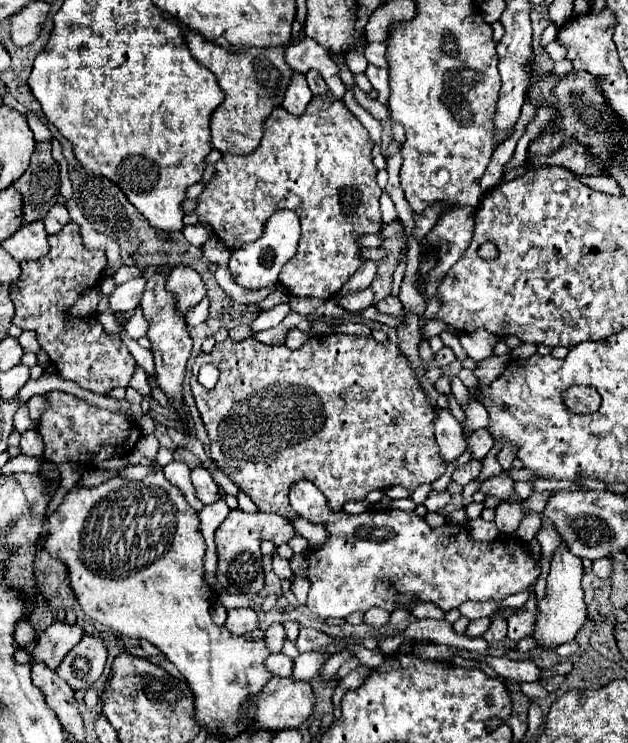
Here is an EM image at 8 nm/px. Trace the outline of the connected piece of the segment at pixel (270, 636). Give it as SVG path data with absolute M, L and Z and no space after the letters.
M280 622L272 624L268 630L266 630L266 644L272 652L280 652L282 650L282 644L286 640L286 634L284 634L284 626Z

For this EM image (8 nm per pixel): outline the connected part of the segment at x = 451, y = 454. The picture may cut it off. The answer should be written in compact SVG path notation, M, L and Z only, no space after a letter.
M438 410L436 418L436 442L440 446L440 454L444 460L452 462L466 450L466 438L458 420L450 414L450 410Z

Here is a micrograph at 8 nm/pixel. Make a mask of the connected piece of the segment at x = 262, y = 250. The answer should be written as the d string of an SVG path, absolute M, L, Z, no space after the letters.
M278 210L270 218L262 238L258 238L256 242L242 244L238 250L232 252L230 262L228 262L228 270L232 272L234 282L248 288L248 290L258 290L258 288L266 288L266 286L276 284L280 268L296 254L298 238L300 238L300 222L298 222L296 212Z

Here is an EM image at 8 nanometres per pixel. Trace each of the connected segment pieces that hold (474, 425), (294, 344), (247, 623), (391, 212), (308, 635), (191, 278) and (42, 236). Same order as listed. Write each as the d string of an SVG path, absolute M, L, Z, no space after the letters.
M472 402L466 408L466 430L468 432L476 432L480 428L484 428L488 424L488 412L480 402Z
M292 328L292 330L288 332L288 336L286 336L286 346L288 346L290 350L296 350L296 348L300 348L306 340L308 340L308 334L306 334L306 332L300 332L298 328Z
M250 608L228 610L226 628L232 634L246 634L246 632L252 632L254 628L258 628L258 626L260 626L260 620L258 620L258 616L256 616L254 610L250 610Z
M384 192L382 198L380 198L380 212L382 212L382 220L384 224L392 222L396 218L396 208L394 208L394 202L390 200L390 196Z
M302 628L300 636L296 640L296 648L300 652L310 652L310 650L316 650L316 648L326 648L332 642L338 642L338 640L330 638L328 634L320 632L316 628Z
M182 264L172 268L168 276L168 290L178 298L180 314L186 314L188 308L196 306L206 296L206 288L200 274L194 268L186 268Z
M36 220L32 224L24 224L14 236L2 242L2 248L16 260L38 260L48 254L48 234L44 230L44 222Z

